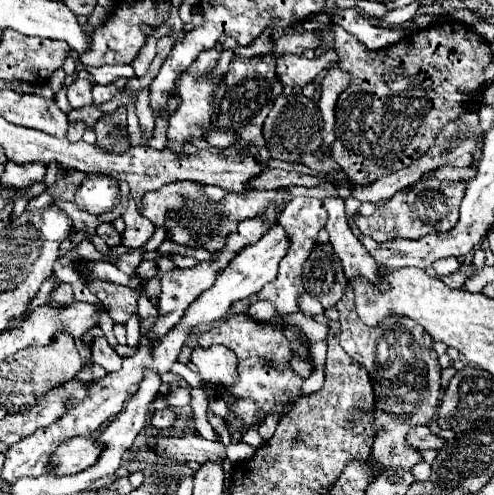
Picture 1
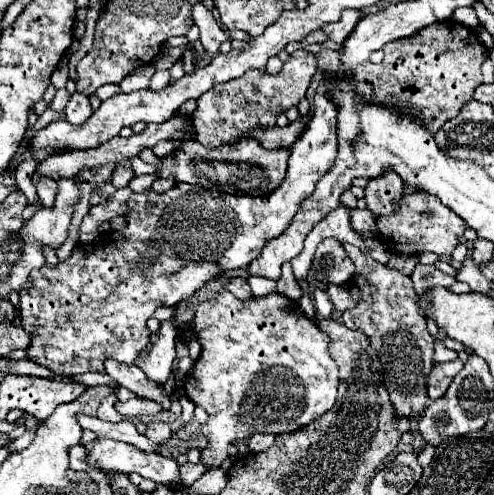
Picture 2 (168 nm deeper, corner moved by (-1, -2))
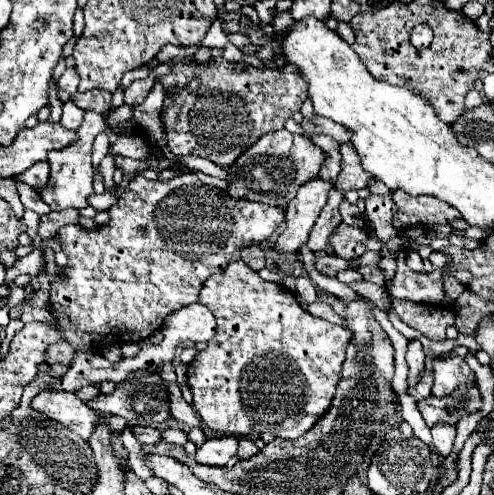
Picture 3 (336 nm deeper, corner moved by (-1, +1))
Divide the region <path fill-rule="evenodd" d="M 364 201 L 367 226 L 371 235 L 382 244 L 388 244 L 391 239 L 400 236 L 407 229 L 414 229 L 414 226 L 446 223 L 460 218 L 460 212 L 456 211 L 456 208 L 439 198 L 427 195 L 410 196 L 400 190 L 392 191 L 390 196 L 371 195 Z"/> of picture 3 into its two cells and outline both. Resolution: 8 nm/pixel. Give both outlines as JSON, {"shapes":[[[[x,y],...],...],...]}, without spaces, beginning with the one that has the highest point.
{"shapes":[[[[400,190],[392,191],[391,200],[396,207],[394,226],[400,236],[414,226],[446,223],[460,218],[460,212],[450,204],[433,196],[410,196]]],[[[371,195],[364,201],[367,226],[371,235],[382,244],[388,244],[391,239],[398,237],[398,231],[394,226],[396,207],[390,196]]]]}

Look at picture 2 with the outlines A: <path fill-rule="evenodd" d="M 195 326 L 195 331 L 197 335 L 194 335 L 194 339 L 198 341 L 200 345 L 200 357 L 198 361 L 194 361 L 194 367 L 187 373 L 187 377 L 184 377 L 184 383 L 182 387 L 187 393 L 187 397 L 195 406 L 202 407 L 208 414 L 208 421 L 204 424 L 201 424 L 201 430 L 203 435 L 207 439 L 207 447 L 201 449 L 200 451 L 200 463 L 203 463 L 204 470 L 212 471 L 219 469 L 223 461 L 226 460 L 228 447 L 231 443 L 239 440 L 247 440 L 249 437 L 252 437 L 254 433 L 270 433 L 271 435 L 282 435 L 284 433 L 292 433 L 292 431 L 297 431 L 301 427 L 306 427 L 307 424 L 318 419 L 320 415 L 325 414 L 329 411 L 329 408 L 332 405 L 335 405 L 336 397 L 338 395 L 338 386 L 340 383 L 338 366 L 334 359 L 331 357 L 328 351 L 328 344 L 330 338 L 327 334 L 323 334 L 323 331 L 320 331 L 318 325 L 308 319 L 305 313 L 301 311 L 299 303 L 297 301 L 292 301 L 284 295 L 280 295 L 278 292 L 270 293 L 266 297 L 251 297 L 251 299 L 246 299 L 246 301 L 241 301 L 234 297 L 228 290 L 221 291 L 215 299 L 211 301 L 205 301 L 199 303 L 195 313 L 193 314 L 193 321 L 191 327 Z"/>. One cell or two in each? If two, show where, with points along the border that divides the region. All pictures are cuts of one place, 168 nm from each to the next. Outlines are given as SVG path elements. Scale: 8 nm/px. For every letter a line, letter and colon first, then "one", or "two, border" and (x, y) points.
A: one

